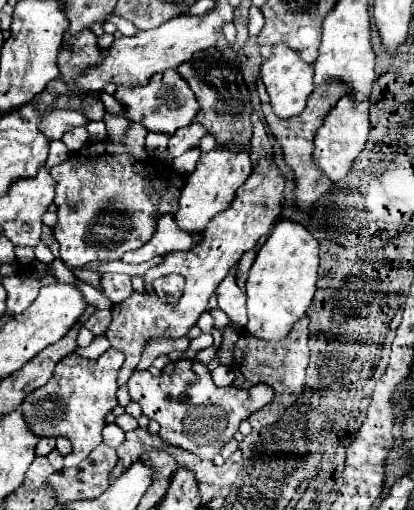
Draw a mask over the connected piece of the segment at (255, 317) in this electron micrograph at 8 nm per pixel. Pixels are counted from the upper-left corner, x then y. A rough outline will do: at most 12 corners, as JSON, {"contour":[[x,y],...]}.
{"contour":[[279,219],[247,279],[247,333],[285,339],[315,295],[319,243]]}

